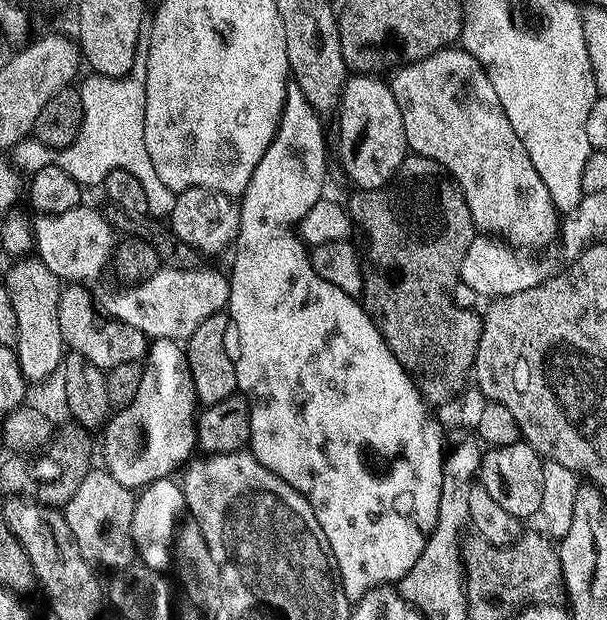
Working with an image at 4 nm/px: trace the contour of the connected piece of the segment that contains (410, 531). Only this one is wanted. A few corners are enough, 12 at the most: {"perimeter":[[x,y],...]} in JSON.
{"perimeter":[[291,85],[240,196],[249,442],[351,601],[439,517],[447,439],[295,228],[325,127]]}

